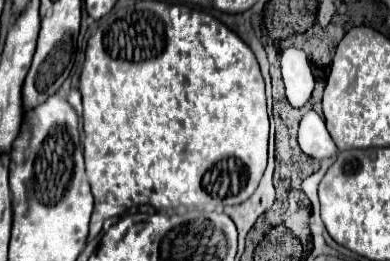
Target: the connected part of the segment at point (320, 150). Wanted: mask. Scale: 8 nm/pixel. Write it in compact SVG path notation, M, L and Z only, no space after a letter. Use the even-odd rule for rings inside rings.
M307 111L299 125L299 147L305 155L321 161L337 155L337 147L323 123L323 119L315 111Z

